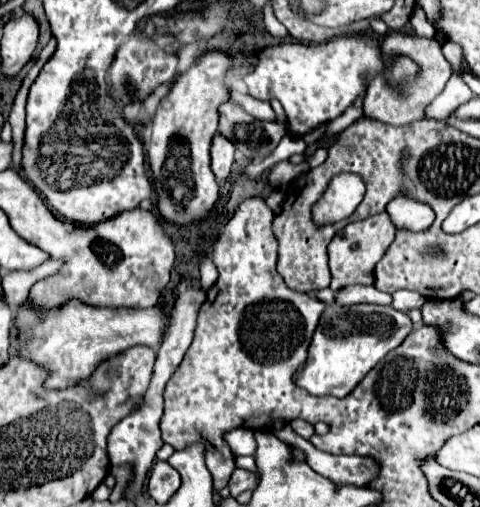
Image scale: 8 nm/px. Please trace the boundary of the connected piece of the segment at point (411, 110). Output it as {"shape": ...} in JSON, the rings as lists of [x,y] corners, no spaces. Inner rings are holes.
{"shape":[[[388,32],[382,48],[384,48],[386,62],[390,62],[398,54],[410,54],[410,58],[414,58],[422,66],[422,74],[418,82],[414,82],[414,86],[402,86],[402,90],[394,90],[394,86],[386,86],[386,78],[382,76],[374,78],[364,98],[364,116],[392,126],[406,126],[416,120],[422,120],[426,116],[426,106],[434,100],[434,94],[440,94],[444,90],[444,78],[450,78],[452,74],[452,68],[444,58],[440,45],[435,39],[422,38],[416,36],[414,32]]]}

